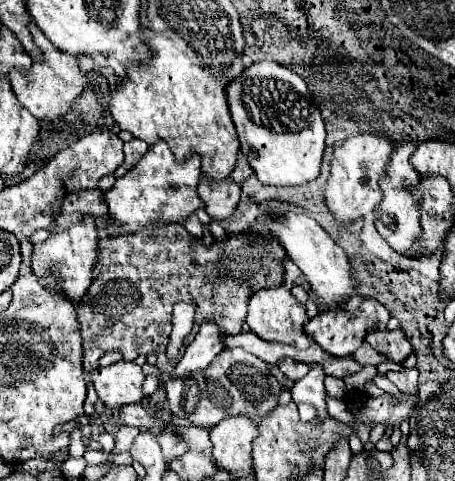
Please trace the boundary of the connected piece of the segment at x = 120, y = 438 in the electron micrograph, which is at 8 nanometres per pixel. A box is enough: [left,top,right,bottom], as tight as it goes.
[113,426,139,452]

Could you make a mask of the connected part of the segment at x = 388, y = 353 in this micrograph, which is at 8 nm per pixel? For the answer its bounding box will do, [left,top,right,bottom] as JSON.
[365,330,413,364]

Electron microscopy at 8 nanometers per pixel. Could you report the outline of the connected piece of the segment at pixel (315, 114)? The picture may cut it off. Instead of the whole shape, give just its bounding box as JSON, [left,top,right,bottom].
[227,60,325,186]

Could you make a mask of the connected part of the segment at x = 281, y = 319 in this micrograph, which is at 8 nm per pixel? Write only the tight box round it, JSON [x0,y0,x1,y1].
[247,284,309,346]

